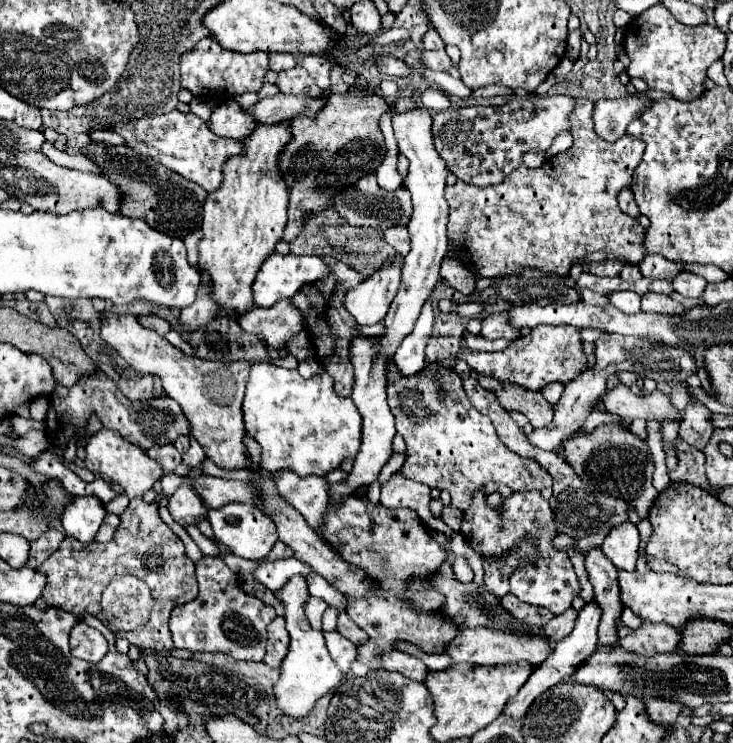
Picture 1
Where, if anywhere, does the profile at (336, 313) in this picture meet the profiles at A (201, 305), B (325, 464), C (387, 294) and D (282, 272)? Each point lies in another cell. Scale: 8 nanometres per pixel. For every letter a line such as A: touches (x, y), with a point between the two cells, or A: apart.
A: apart
B: touches (333, 387)
C: touches (345, 306)
D: touches (316, 279)

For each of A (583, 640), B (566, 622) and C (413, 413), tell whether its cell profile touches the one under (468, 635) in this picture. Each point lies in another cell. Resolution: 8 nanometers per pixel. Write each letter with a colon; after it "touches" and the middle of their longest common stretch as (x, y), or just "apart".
A: touches (546, 657)
B: touches (546, 639)
C: apart

